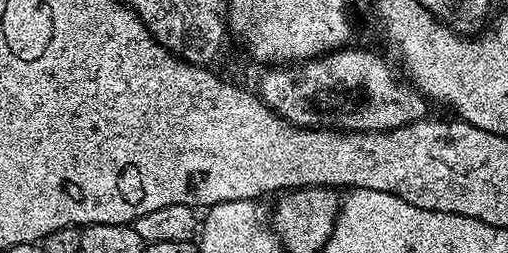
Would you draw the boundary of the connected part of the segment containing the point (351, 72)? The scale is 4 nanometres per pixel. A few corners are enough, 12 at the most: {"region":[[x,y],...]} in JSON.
{"region":[[379,52],[271,66],[257,95],[298,128],[380,132],[429,101]]}

